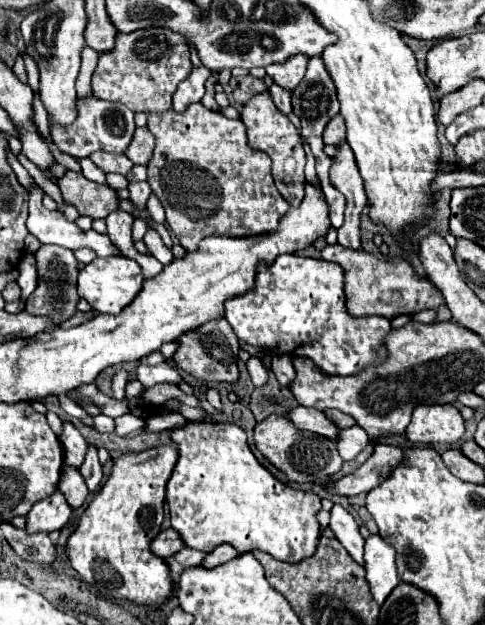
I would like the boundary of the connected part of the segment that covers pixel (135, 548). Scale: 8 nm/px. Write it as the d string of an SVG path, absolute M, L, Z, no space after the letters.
M174 446L120 456L104 486L84 510L78 528L68 538L66 556L72 568L100 596L108 600L124 598L152 608L162 606L170 596L170 570L162 558L150 552L150 542L164 520L164 492L176 460L178 450Z

